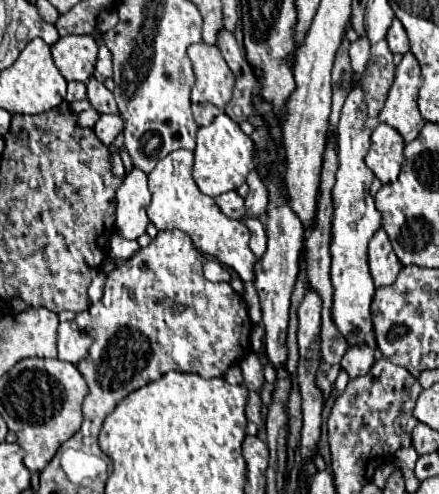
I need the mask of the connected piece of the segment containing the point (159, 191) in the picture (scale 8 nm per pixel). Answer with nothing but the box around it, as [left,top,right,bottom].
[147,149,261,325]

